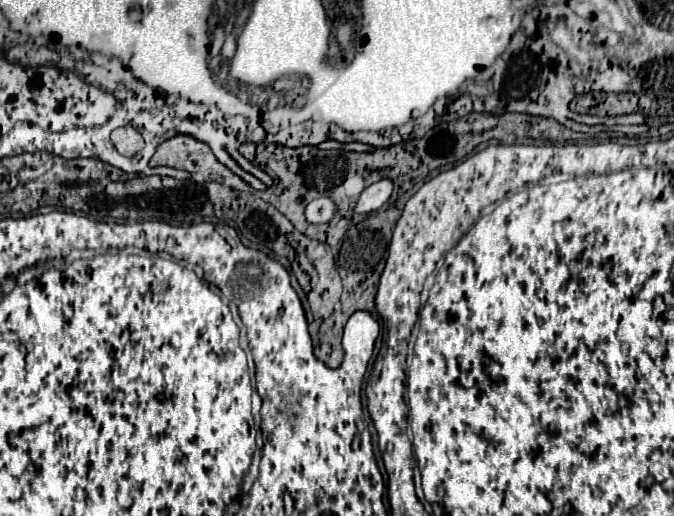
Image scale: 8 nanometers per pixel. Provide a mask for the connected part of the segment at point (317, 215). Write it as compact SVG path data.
M327 197L313 199L305 208L305 217L309 223L327 223L335 213L335 205Z

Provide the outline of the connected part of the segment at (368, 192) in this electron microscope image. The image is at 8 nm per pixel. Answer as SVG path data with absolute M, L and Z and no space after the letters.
M381 179L381 181L369 185L357 201L357 213L373 213L373 211L381 209L387 203L387 199L391 197L391 193L393 193L391 179Z

